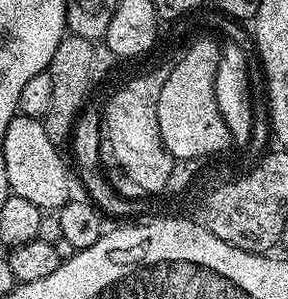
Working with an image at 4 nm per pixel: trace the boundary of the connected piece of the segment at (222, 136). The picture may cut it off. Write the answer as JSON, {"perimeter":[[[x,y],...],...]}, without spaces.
{"perimeter":[[[207,35],[203,43],[187,51],[185,61],[170,76],[169,86],[161,93],[161,111],[158,114],[159,134],[166,150],[178,161],[202,157],[210,159],[230,148],[227,125],[215,101],[215,75],[219,68],[222,46],[214,45],[214,38]]]}

